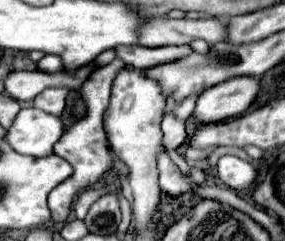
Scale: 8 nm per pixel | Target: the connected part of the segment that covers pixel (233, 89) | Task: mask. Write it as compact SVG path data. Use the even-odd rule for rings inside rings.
M240 76L208 88L198 96L192 118L200 124L214 124L242 114L258 94L258 80Z

